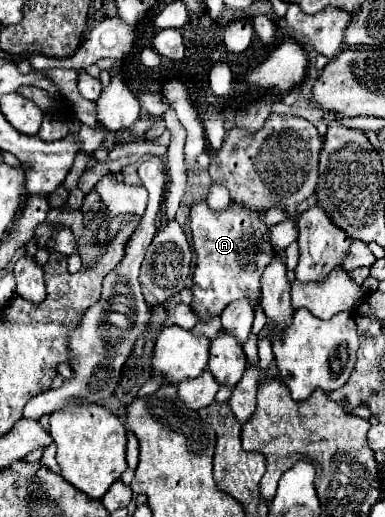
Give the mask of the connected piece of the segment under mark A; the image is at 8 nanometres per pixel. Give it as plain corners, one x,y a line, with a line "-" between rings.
198,201
190,211
192,243
196,249
196,267
192,275
192,309
200,319
220,315
222,309
240,299
250,297
254,305
260,301
260,275
272,259
274,247
268,241
268,229
260,221
260,213
234,203
226,211
212,211
206,201

